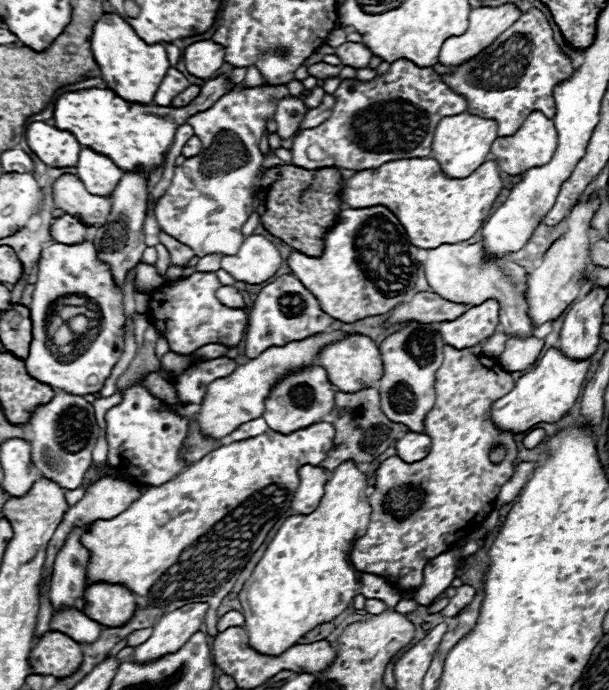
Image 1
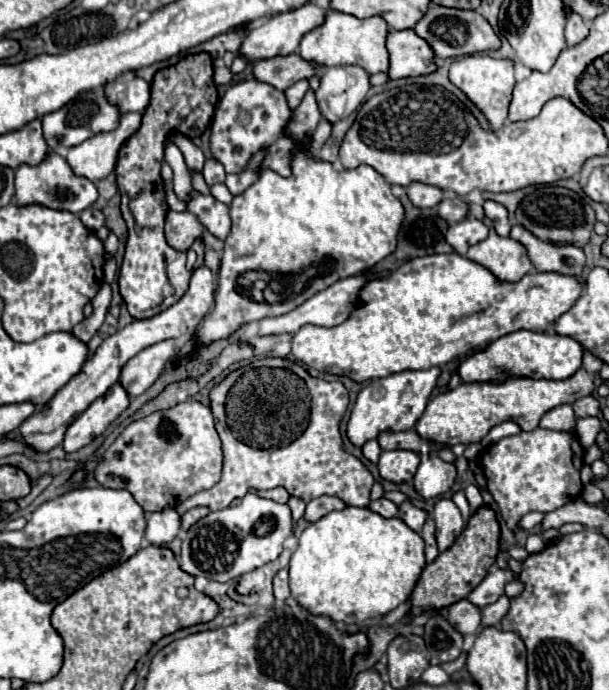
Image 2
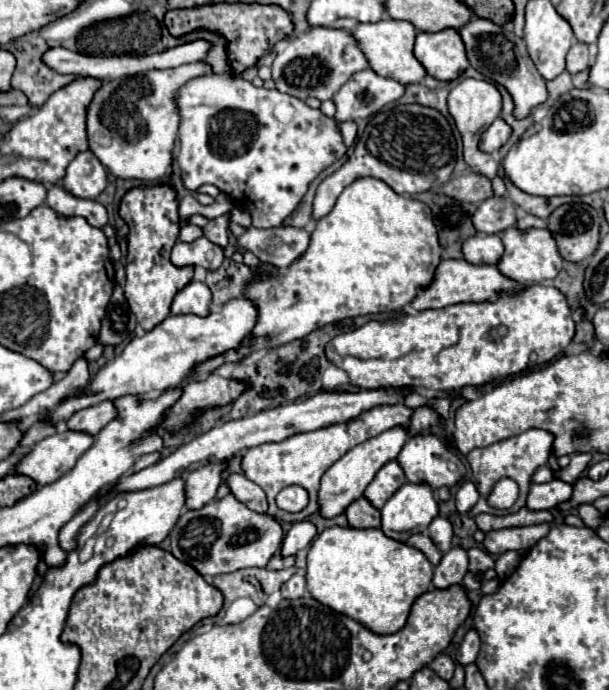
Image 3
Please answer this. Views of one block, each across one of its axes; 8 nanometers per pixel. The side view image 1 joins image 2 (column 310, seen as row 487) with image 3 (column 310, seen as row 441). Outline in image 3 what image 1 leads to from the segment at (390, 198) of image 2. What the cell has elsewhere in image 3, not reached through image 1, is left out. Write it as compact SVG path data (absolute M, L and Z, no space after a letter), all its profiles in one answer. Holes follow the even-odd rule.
M358 178L340 194L332 212L318 220L306 256L291 264L286 274L266 276L246 288L243 296L258 304L258 324L254 328L252 340L242 344L238 352L226 352L226 356L216 356L214 360L200 364L196 368L196 374L210 374L224 362L244 360L254 350L298 340L302 336L308 336L316 328L322 328L326 324L338 324L344 318L400 310L408 306L422 288L428 288L434 282L434 272L440 260L442 246L438 240L438 230L432 222L430 208L420 200L396 194L382 180Z

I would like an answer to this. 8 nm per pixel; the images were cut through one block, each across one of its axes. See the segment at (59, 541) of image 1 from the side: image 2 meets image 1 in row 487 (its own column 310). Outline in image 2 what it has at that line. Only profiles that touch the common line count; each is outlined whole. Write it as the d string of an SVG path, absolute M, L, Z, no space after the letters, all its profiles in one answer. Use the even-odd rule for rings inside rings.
M310 90L302 104L292 112L292 120L286 128L286 134L292 136L296 142L310 142L310 136L316 128L316 124L320 122L320 110L318 110L318 104L314 100L314 92Z

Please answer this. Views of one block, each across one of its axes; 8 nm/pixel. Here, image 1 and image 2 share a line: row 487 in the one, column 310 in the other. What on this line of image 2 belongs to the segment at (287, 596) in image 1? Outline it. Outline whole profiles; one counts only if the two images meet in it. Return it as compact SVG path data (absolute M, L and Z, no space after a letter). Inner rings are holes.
M456 252L452 254L434 254L434 256L422 256L422 258L414 258L406 264L402 264L398 270L394 270L392 274L384 276L384 278L378 278L378 280L372 280L368 282L362 292L360 292L360 298L364 302L362 308L354 310L350 314L350 318L346 322L342 322L340 326L334 326L334 328L322 328L322 326L304 326L300 328L294 336L292 336L292 358L308 364L310 368L314 370L322 370L326 374L334 374L334 376L348 376L350 380L354 382L366 382L366 380L374 380L374 378L384 378L384 376L390 376L390 374L396 374L396 372L404 372L404 370L426 370L426 368L434 368L434 366L446 366L450 362L456 362L456 360L462 360L470 350L474 348L480 348L480 346L486 346L494 340L498 340L500 336L504 334L510 334L510 332L516 332L516 330L534 330L534 332L546 332L548 328L554 326L554 322L564 314L568 312L574 302L580 298L580 292L582 292L582 282L578 282L576 278L570 278L570 276L562 276L562 274L556 274L556 272L534 272L534 274L526 274L522 280L518 282L502 282L498 280L488 268L484 268L482 264L476 264L472 262L470 258L466 256L460 256Z

